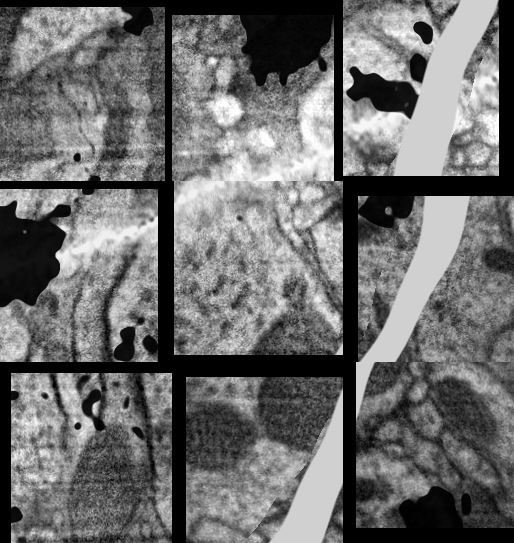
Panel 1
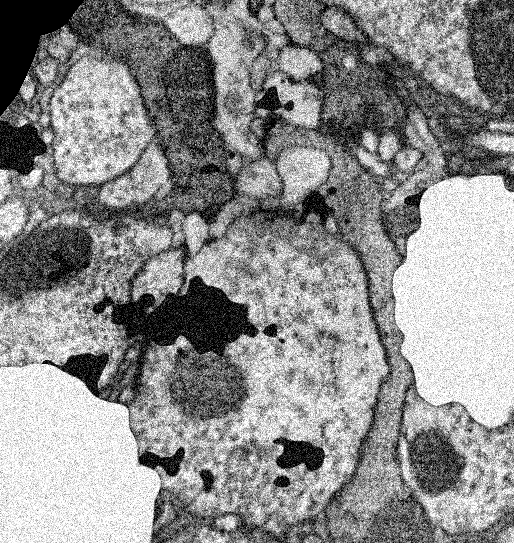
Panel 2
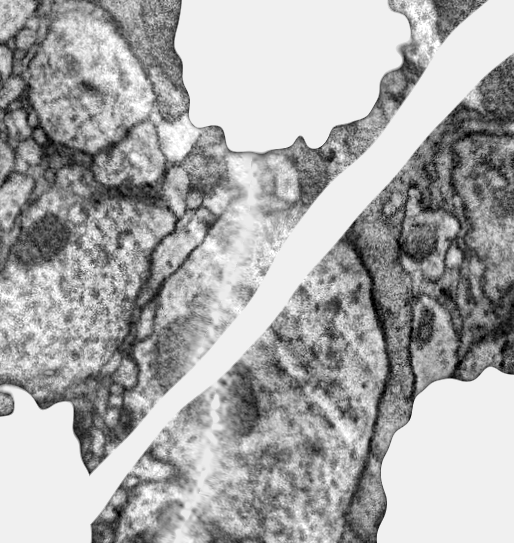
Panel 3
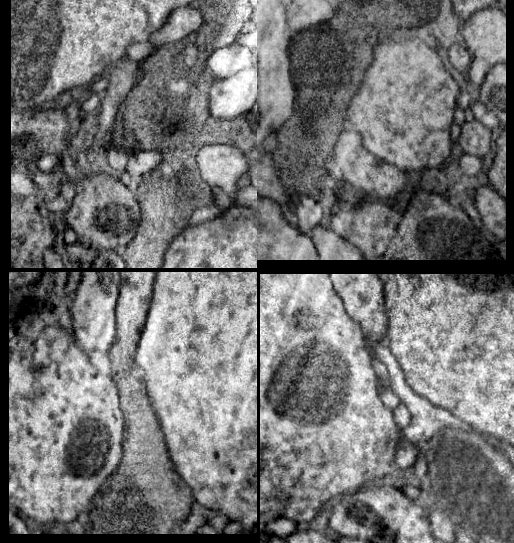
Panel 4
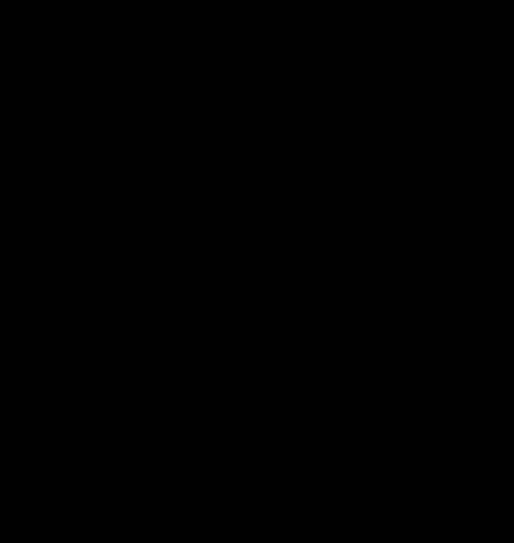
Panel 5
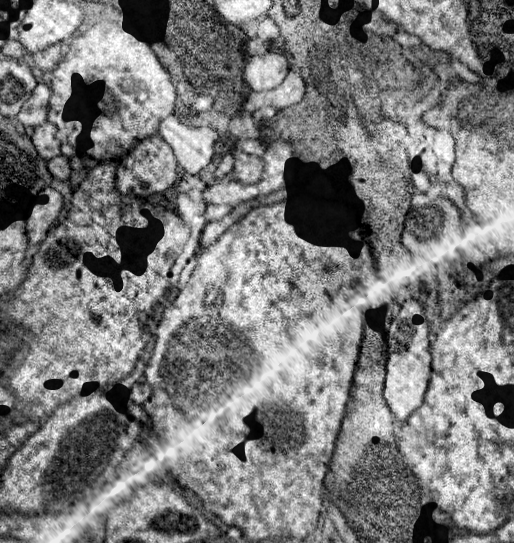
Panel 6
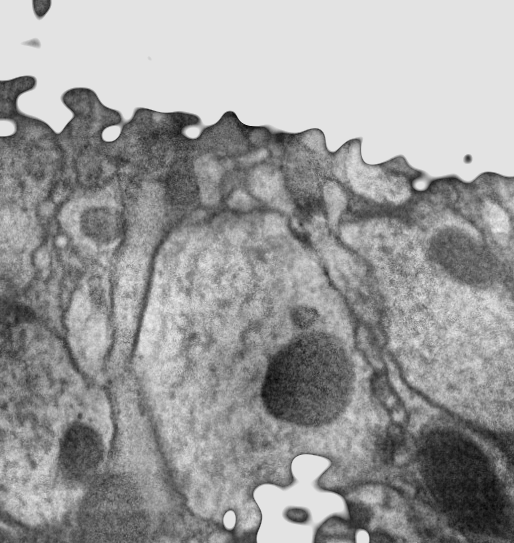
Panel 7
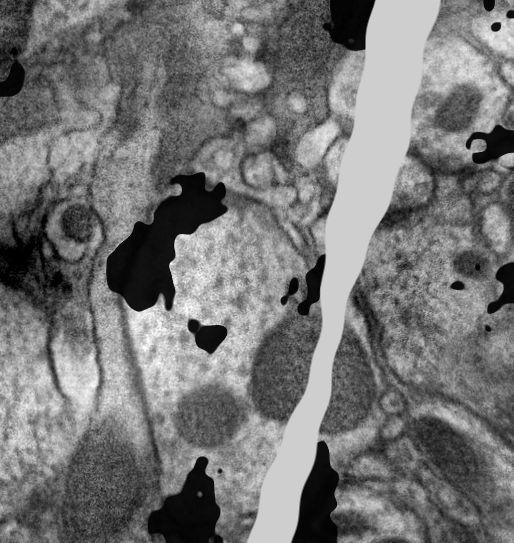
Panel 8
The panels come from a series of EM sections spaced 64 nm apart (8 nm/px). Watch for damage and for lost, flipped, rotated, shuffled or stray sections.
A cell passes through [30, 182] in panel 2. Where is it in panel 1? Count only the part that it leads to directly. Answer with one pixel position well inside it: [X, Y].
[476, 154]

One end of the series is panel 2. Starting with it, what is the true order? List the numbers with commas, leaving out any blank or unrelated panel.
2, 4, 7, 3, 6, 8, 1

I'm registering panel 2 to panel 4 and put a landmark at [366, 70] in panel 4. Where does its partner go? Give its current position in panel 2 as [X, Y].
[138, 82]

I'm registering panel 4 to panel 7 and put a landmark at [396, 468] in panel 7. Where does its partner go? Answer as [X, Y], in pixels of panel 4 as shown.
[399, 470]

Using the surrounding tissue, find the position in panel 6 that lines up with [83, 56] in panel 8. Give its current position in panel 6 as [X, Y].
[415, 56]

